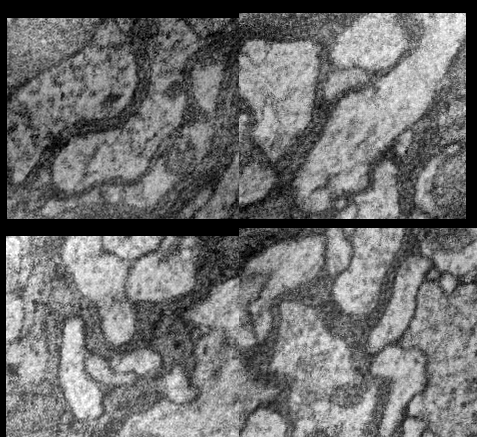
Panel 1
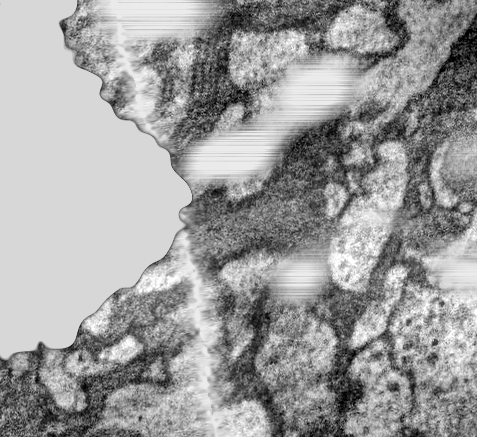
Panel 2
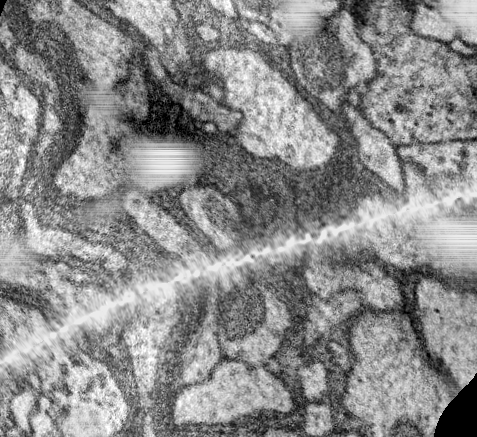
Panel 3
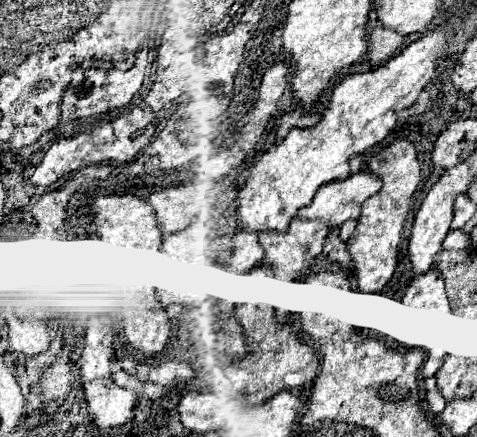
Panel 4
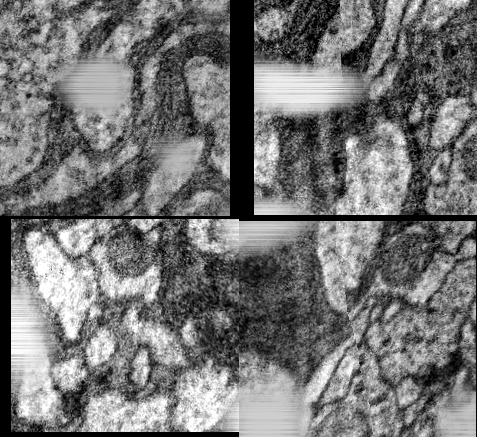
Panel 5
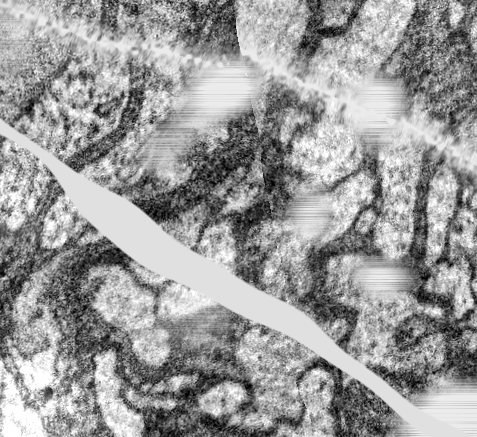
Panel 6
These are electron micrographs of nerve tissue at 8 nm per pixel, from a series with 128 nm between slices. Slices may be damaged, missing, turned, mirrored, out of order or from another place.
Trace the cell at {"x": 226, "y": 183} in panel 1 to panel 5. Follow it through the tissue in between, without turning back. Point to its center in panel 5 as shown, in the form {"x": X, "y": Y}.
{"x": 167, "y": 180}

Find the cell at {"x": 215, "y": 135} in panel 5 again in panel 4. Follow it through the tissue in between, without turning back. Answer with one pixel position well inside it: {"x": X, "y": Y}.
{"x": 325, "y": 30}

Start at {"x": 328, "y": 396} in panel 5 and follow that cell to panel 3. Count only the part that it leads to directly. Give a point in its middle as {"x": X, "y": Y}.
{"x": 376, "y": 152}

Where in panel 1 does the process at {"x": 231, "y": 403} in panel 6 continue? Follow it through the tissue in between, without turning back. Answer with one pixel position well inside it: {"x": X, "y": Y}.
{"x": 175, "y": 386}

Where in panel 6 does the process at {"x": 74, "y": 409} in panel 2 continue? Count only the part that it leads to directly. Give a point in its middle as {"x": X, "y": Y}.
{"x": 127, "y": 428}

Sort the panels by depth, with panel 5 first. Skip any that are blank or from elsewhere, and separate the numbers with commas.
5, 3, 2, 1, 6, 4

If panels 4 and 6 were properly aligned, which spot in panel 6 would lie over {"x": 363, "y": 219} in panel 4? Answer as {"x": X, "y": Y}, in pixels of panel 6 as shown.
{"x": 385, "y": 198}

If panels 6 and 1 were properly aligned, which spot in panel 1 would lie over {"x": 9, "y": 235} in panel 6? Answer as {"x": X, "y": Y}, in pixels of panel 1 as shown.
{"x": 14, "y": 180}

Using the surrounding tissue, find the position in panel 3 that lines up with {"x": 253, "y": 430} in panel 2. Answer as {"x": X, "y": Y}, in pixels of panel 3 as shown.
{"x": 448, "y": 273}

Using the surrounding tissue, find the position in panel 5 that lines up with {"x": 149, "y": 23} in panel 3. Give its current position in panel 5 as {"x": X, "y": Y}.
{"x": 401, "y": 54}

